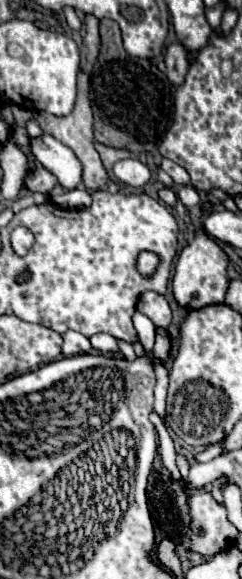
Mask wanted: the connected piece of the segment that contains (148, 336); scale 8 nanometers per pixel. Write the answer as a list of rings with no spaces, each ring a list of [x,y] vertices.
[[[136,310],[134,316],[132,316],[132,322],[134,322],[134,328],[138,330],[138,338],[140,338],[142,346],[150,352],[152,342],[154,342],[154,324],[152,324],[152,320]]]

